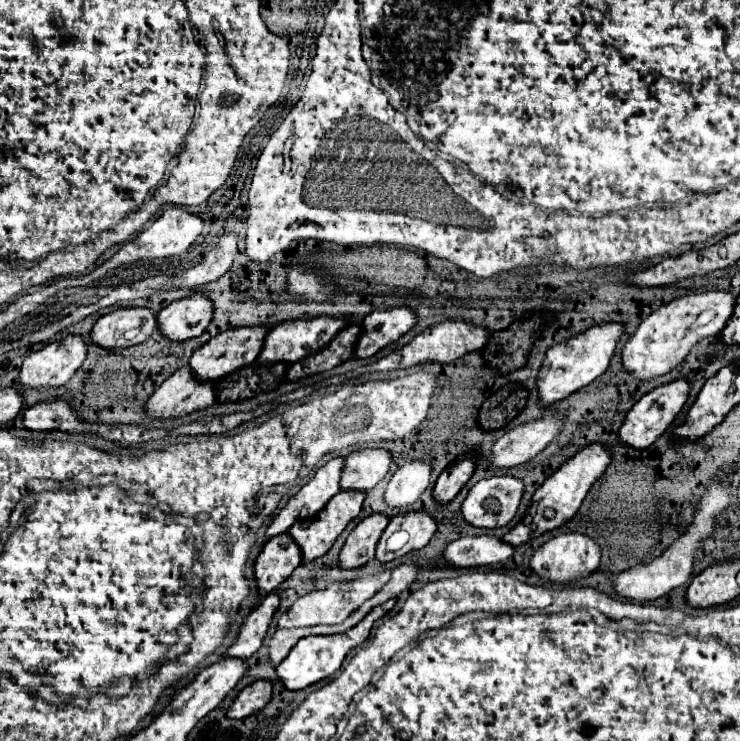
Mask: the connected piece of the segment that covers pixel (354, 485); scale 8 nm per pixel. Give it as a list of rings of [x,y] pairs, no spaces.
[[[384,448],[356,450],[346,458],[340,488],[368,492],[386,476],[390,464],[392,464],[392,454]]]

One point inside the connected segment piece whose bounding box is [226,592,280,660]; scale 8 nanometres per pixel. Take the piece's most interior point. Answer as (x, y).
(252, 633)

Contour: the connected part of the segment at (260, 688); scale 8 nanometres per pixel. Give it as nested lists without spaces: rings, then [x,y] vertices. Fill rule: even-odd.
[[[256,680],[248,684],[234,700],[228,710],[230,718],[246,718],[260,712],[272,698],[272,682],[270,680]]]

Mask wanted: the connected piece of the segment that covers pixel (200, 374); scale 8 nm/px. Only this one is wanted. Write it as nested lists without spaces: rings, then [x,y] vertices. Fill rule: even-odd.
[[[238,326],[238,328],[220,332],[218,336],[214,336],[210,342],[200,346],[192,354],[192,358],[190,358],[192,372],[196,374],[198,380],[220,380],[222,376],[256,362],[260,356],[260,350],[264,346],[264,338],[266,338],[268,330],[270,330],[270,326]]]

